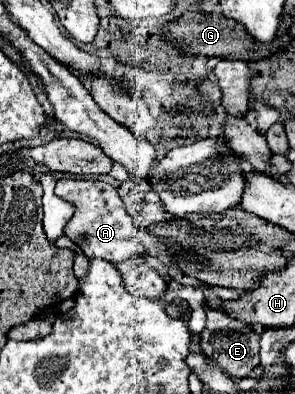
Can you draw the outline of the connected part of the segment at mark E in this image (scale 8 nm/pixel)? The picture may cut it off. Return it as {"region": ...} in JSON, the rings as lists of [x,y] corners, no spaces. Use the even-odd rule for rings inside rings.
{"region":[[[207,304],[203,308],[207,314],[207,324],[205,324],[203,332],[199,334],[201,336],[201,352],[205,356],[209,356],[209,360],[213,364],[223,368],[229,376],[247,378],[259,366],[259,334],[251,326],[243,324],[241,320],[235,320],[229,314],[225,314],[223,310],[215,310]]]}

